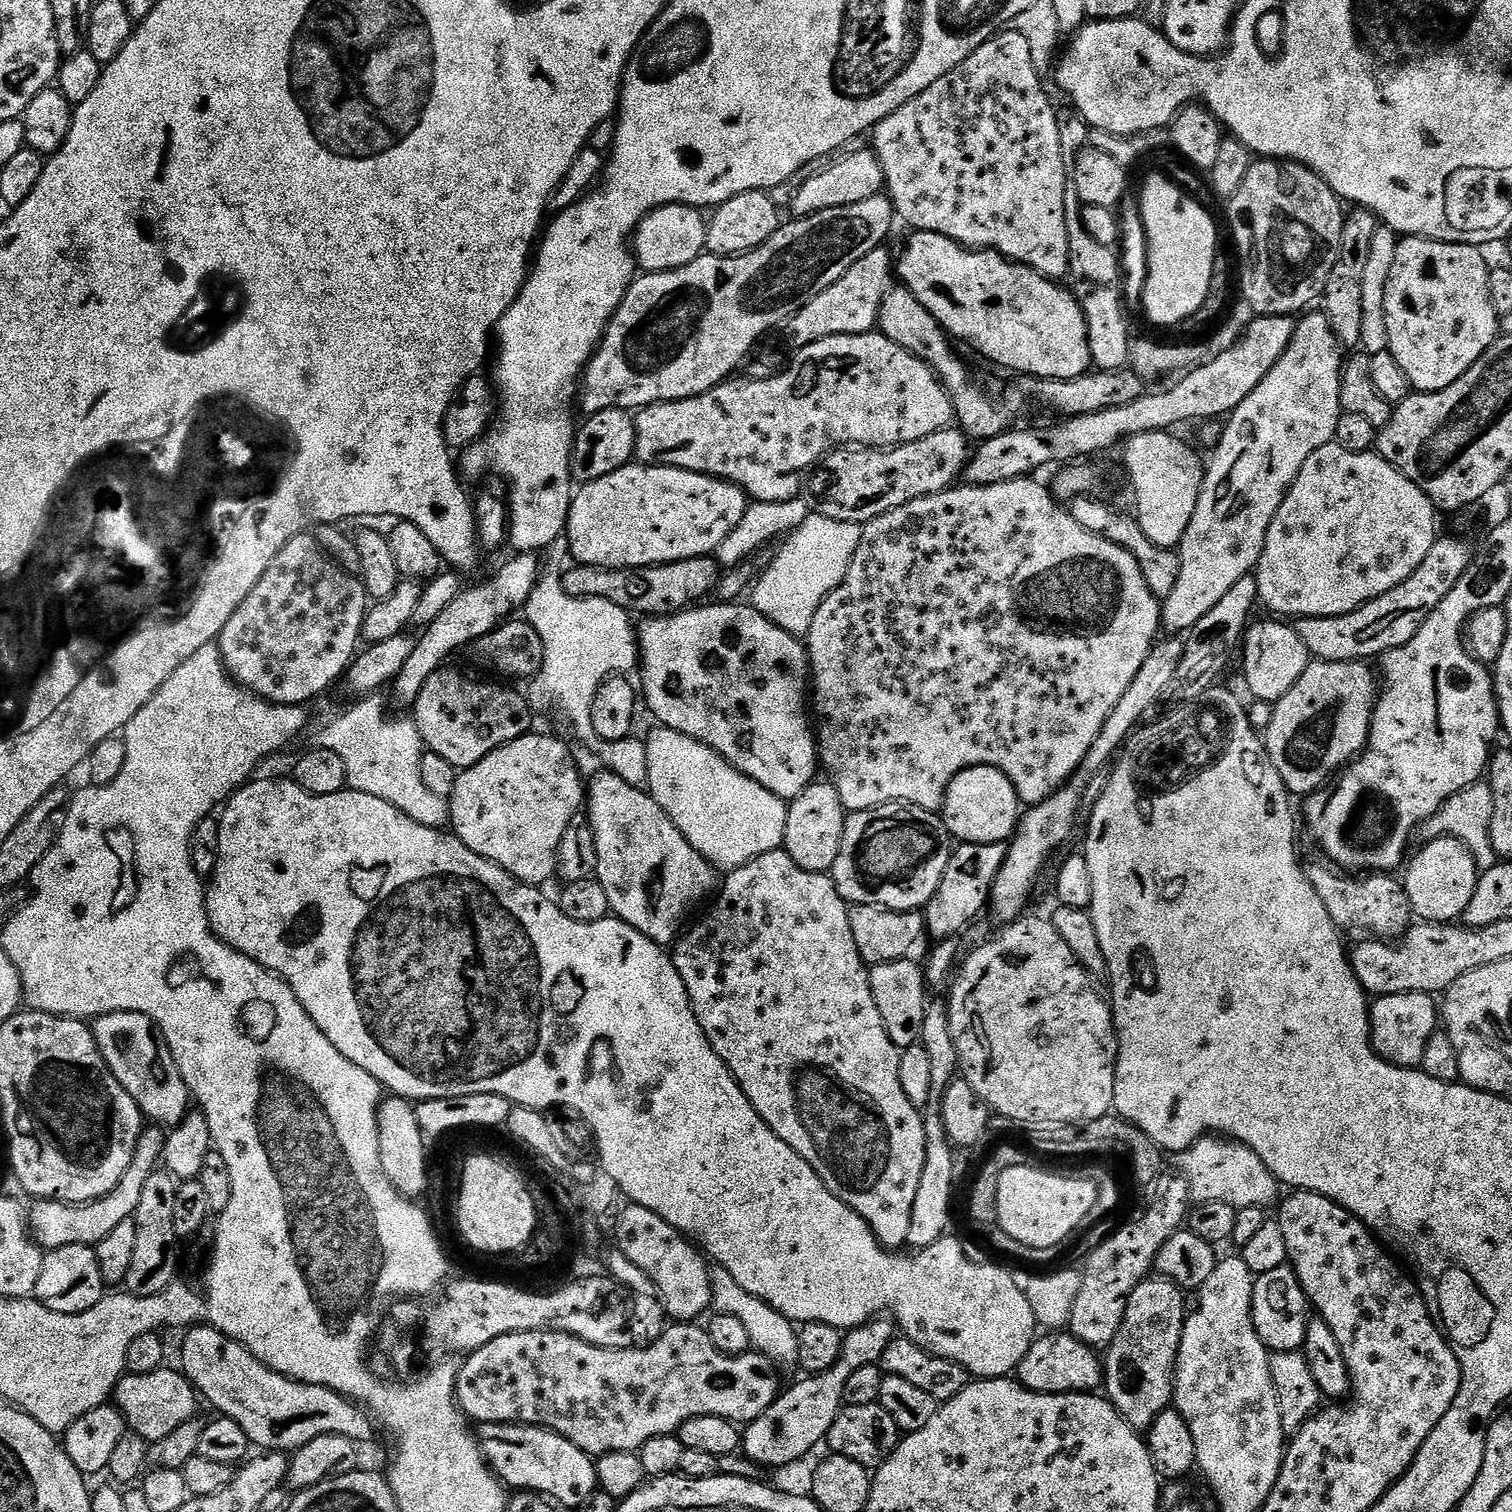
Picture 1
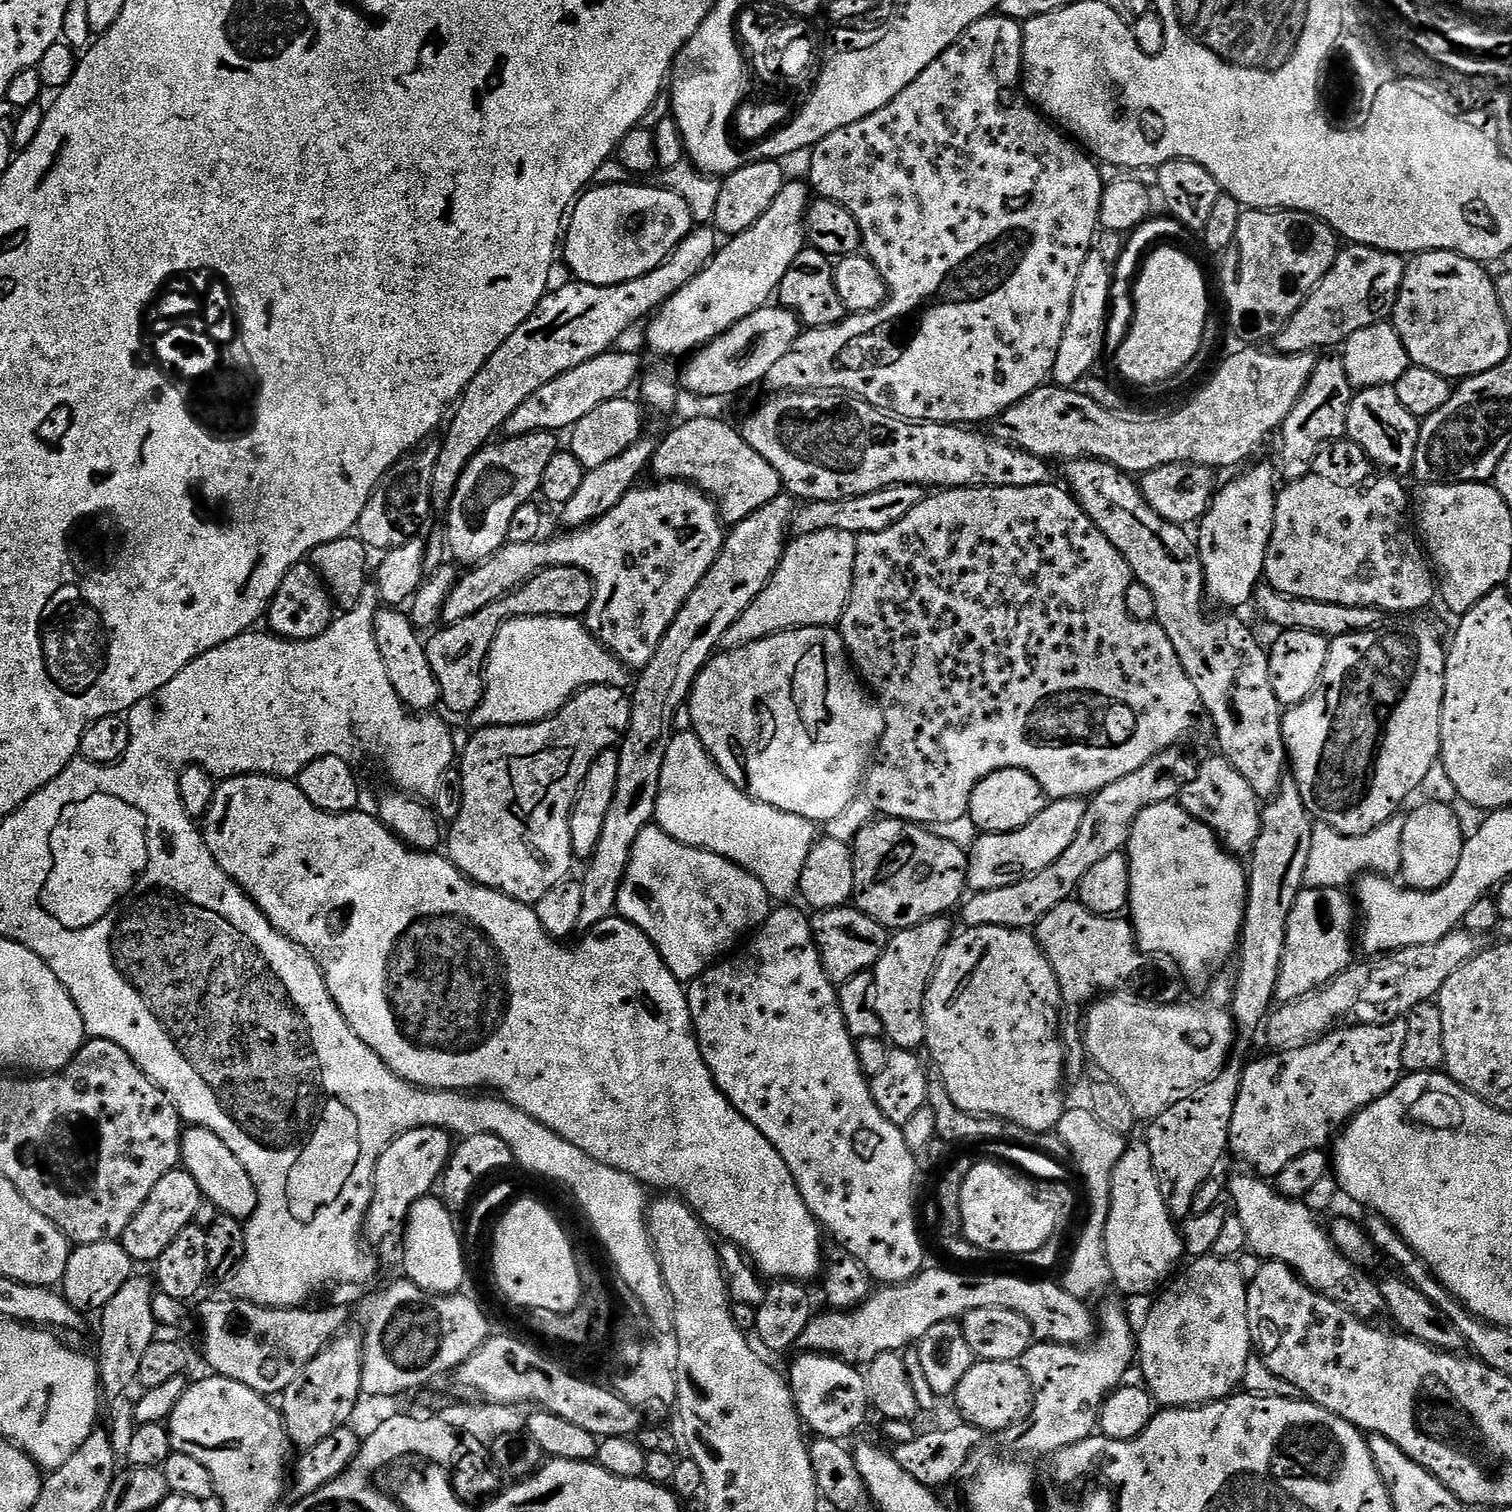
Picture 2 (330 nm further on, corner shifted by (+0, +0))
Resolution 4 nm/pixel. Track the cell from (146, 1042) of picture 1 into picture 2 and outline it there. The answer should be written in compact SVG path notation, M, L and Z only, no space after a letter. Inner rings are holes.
M185 1127L180 1137L180 1164L194 1178L194 1182L198 1182L201 1197L214 1202L221 1214L233 1216L241 1222L247 1222L252 1217L257 1206L254 1182L250 1174L246 1174L242 1162L234 1158L230 1146L226 1146L218 1134L205 1128Z

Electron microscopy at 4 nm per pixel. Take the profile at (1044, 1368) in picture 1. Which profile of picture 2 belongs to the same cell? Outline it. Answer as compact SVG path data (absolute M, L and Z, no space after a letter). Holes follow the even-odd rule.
M980 1360L958 1382L954 1393L959 1419L985 1434L1003 1433L1011 1424L1020 1424L1032 1410L1032 1383L1019 1362Z

